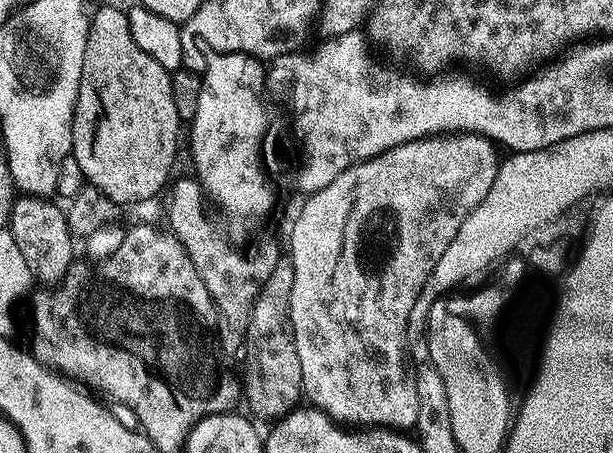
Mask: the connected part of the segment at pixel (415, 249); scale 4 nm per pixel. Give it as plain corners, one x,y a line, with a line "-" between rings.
446,134
429,137
425,140
413,140
407,144
396,146
392,150
384,150
384,154
368,158
359,164
348,166
344,174
328,182
324,190
316,190
305,197
302,209
290,228
290,256
288,263
292,266
292,294
290,295
290,325
294,331
296,354
300,354
300,374
302,375
302,391
305,399
313,407
319,408
323,414
342,426
357,426
365,430
372,427
389,428
391,430
410,430
418,422
418,395
414,372
408,359
408,337
406,327
412,314
412,306
416,306
416,298
428,282
428,274
436,270
436,262
440,262
440,254
448,250
452,238
456,238
456,230
460,230
460,222
484,202
484,194
492,190
492,182
496,182
500,163
499,149
493,140
473,134

